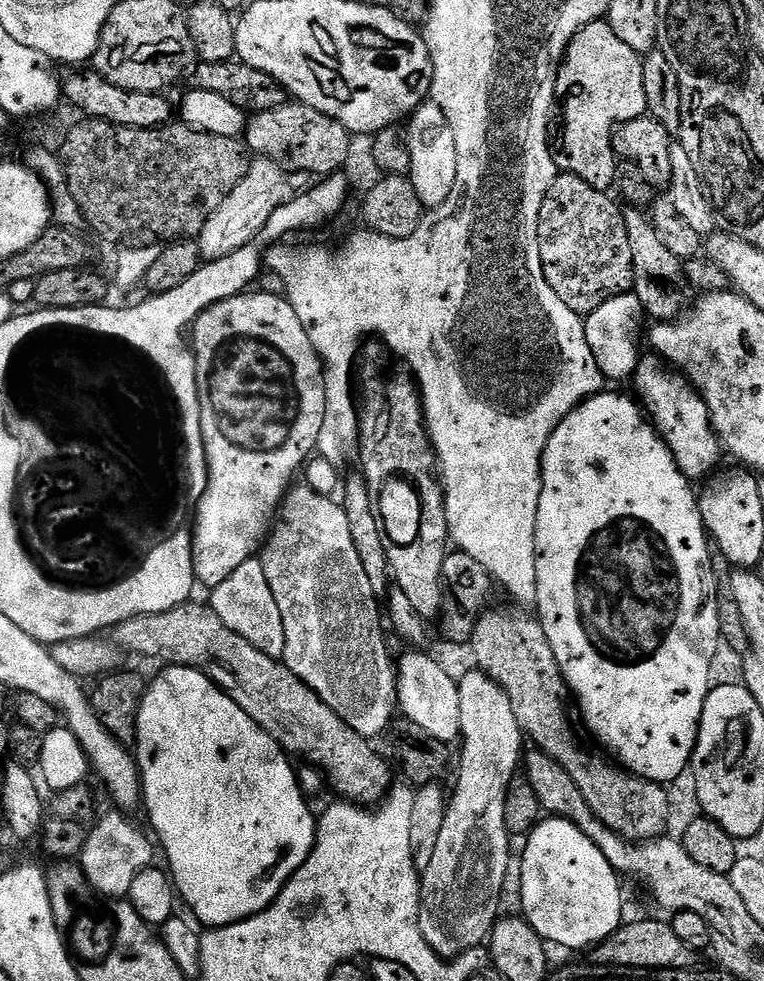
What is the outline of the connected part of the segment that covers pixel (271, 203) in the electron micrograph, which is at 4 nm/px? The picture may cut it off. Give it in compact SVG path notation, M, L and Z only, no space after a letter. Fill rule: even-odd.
M253 159L249 163L246 178L242 178L242 182L238 182L238 186L230 190L226 202L222 202L222 206L218 206L214 214L210 214L210 222L206 222L206 226L200 231L198 243L201 257L205 261L226 258L226 254L234 254L234 250L253 243L253 233L251 236L250 233L244 232L244 224L263 226L270 222L270 214L274 214L278 206L282 206L290 199L287 178L289 179L285 169L276 161Z

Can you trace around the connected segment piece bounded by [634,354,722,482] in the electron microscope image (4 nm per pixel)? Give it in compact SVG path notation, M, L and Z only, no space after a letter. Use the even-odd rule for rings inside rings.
M655 354L645 355L641 359L636 368L635 384L639 403L656 427L656 433L666 442L682 474L692 482L711 477L721 467L722 445L712 428L708 407L700 393L679 372L669 370Z

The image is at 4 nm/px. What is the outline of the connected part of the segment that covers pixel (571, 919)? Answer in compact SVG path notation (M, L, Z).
M544 818L531 832L527 833L524 842L524 857L520 860L520 904L524 907L522 916L545 942L549 945L557 944L560 948L585 948L585 950L588 950L600 944L606 938L610 938L610 934L614 934L620 929L620 925L625 919L624 896L620 893L621 877L612 869L610 862L606 862L602 850L598 850L598 846L594 846L594 842L590 842L590 838L586 838L586 834L582 834L582 830L578 830L578 826L574 826L569 820Z

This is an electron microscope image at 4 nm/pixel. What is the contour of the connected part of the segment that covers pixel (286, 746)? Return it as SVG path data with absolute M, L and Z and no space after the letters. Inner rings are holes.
M196 603L179 604L165 612L130 618L111 629L110 639L125 653L137 652L140 656L161 660L161 665L200 669L203 676L209 676L229 698L238 702L238 706L242 706L242 710L246 710L246 714L250 714L250 718L254 718L254 722L258 722L258 726L266 730L270 738L279 742L285 752L297 752L308 759L305 761L309 765L319 768L330 788L332 784L333 790L340 795L337 797L361 806L379 805L393 787L394 779L387 762L372 749L373 741L346 726L342 718L338 718L338 714L330 710L322 698L318 698L314 689L307 688L277 657L262 654L262 650L250 646L246 638L234 634L234 630L230 630L230 626L226 626L226 622L222 622L222 618L218 618L216 611L207 603Z

